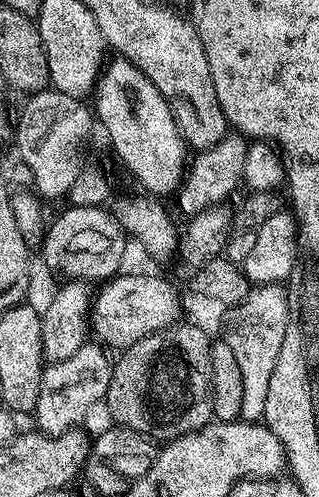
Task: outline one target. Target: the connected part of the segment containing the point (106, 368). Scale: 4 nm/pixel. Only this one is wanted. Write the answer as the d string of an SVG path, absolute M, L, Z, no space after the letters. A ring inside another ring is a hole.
M88 341L83 344L69 361L52 363L44 366L41 377L41 393L37 397L37 405L33 418L40 432L48 437L64 435L66 431L78 428L79 422L107 398L109 381L111 380L112 360L107 360L108 352L102 346Z

